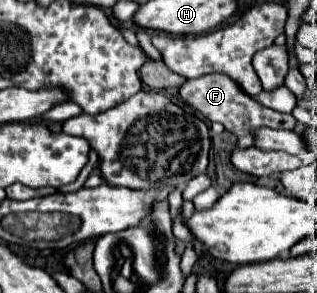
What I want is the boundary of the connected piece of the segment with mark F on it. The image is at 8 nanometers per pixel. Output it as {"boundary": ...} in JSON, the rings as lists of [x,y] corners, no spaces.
{"boundary":[[[210,73],[198,79],[190,79],[180,87],[180,97],[194,109],[198,109],[204,117],[210,121],[222,123],[228,131],[240,135],[246,135],[252,129],[258,127],[272,127],[272,129],[290,129],[290,113],[280,113],[274,109],[268,109],[260,103],[256,103],[250,95],[246,95],[230,77],[224,73]]]}

